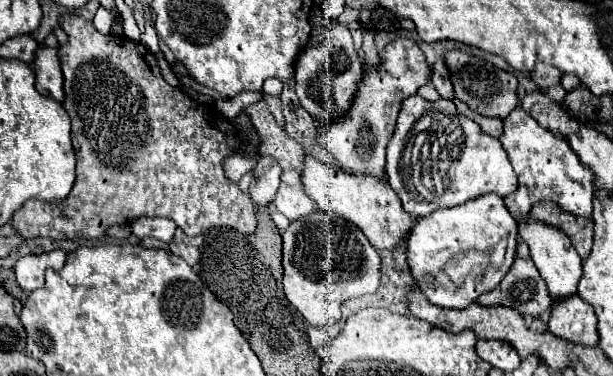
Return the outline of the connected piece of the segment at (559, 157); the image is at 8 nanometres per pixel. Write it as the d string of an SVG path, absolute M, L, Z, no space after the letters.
M516 107L504 119L504 133L500 141L518 175L518 189L506 197L506 207L514 217L524 217L536 201L554 201L564 207L564 211L592 217L594 177L580 165L580 159L574 155L564 137L554 137L552 131L530 119L522 107Z

